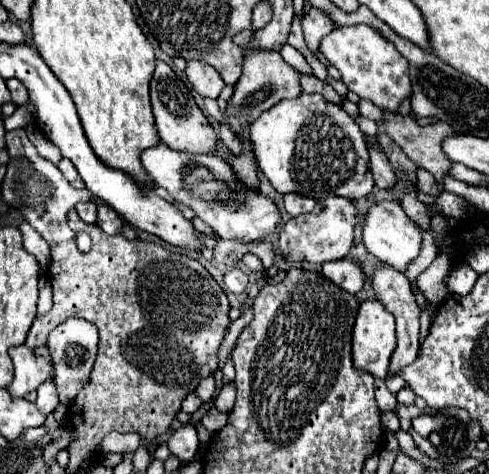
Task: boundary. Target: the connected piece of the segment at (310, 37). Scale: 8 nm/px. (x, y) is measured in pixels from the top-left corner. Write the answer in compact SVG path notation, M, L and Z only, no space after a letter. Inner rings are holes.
M311 7L309 13L303 17L301 21L303 25L303 33L305 33L305 41L307 47L311 51L319 49L319 41L323 35L327 35L329 31L333 31L337 25L331 21L331 17L325 11L319 11L317 7Z

